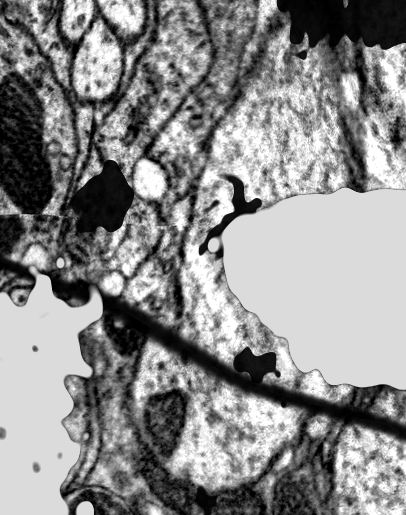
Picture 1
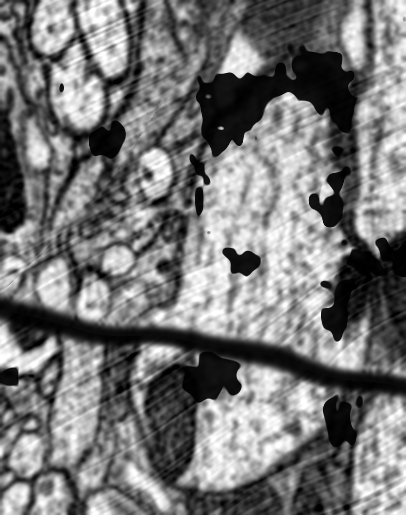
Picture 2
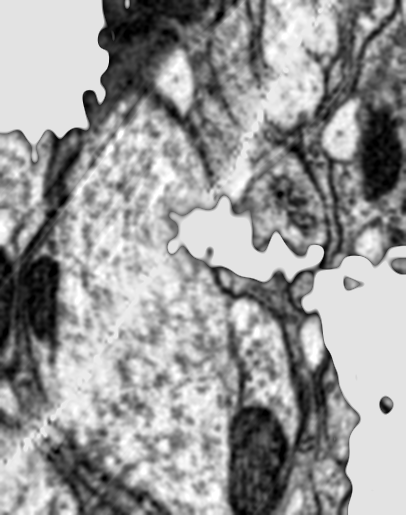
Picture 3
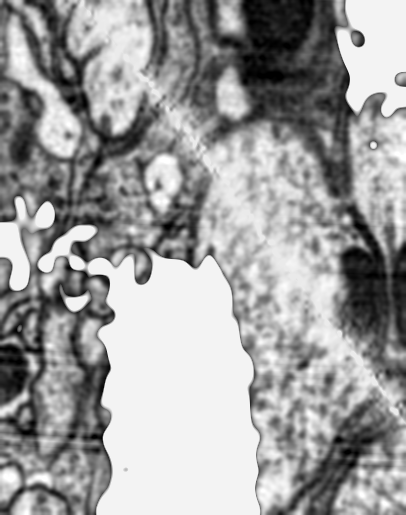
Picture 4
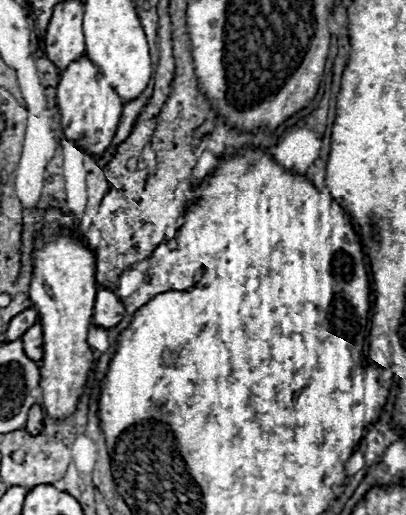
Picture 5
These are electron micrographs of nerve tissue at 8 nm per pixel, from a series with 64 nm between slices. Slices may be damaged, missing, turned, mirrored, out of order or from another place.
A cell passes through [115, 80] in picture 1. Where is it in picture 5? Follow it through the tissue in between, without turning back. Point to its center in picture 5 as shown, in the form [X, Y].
[90, 109]

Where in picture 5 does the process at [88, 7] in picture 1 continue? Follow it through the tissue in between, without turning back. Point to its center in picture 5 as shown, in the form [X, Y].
[64, 41]

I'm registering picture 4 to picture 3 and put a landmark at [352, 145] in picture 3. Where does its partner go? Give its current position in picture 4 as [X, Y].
[51, 138]

